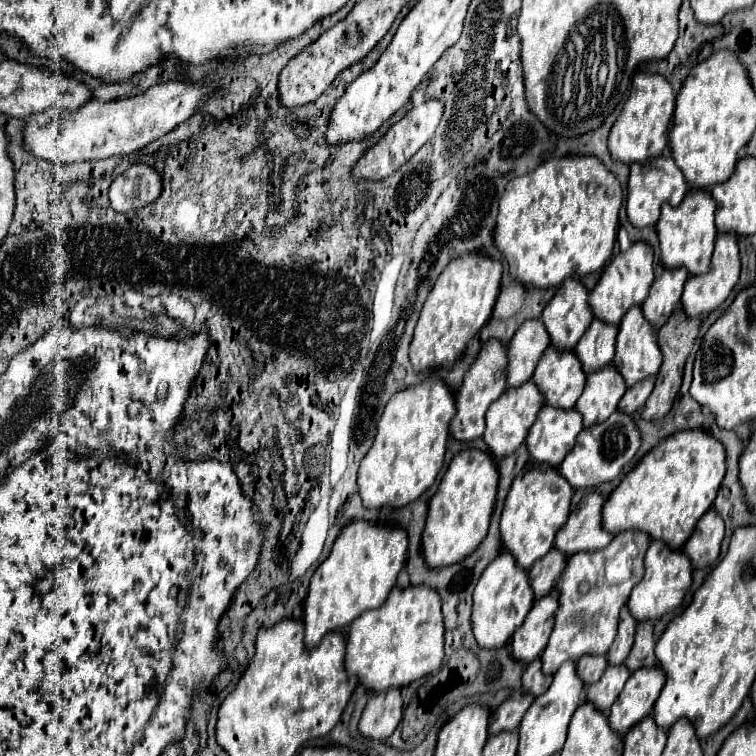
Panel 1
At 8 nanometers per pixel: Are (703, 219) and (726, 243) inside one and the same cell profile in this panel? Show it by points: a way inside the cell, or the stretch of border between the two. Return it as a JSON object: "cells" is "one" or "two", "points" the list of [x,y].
{"cells":"two","points":[[691,276],[703,275],[710,271],[711,260],[714,252],[717,234]]}

